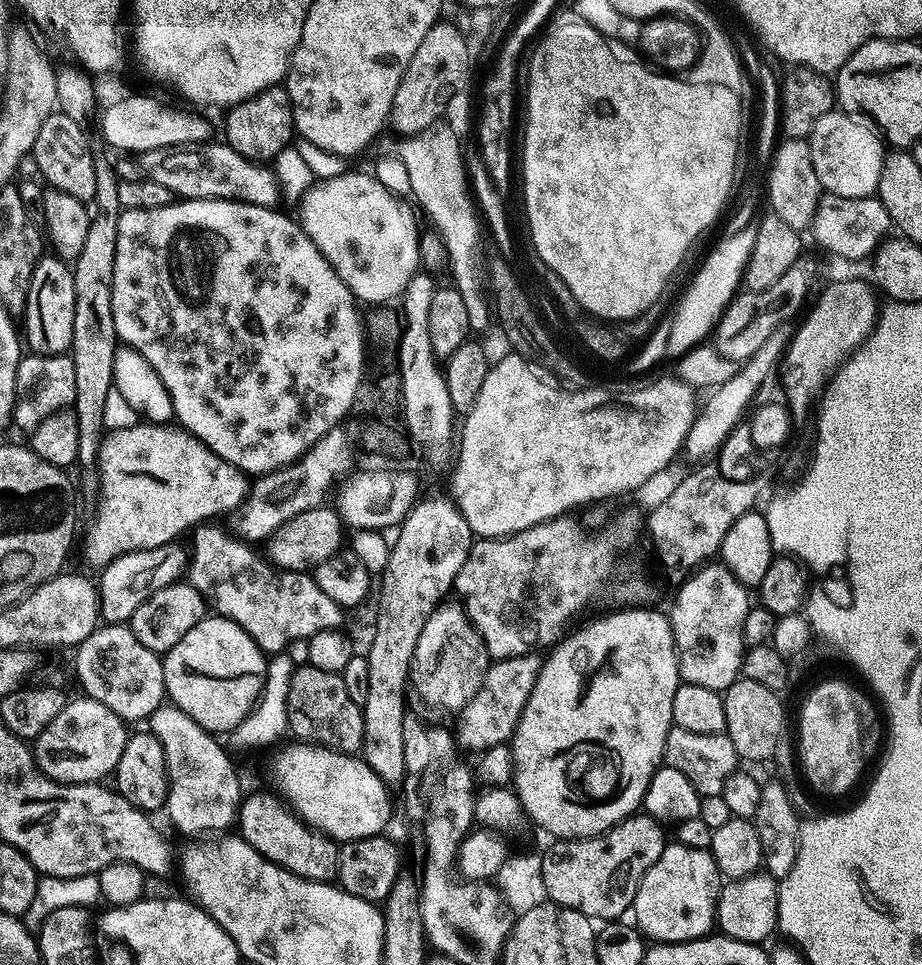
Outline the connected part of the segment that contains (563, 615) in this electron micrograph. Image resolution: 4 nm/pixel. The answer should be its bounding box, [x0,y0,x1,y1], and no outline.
[454,512,652,661]

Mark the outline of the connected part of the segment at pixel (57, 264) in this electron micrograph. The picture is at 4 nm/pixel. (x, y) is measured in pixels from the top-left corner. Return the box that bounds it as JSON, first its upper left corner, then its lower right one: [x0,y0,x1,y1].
[22,254,74,356]

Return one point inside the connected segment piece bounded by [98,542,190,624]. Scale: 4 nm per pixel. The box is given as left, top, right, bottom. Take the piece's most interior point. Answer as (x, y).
(124, 584)

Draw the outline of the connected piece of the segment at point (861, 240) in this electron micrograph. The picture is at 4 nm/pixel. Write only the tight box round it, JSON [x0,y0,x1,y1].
[810,195,893,260]

